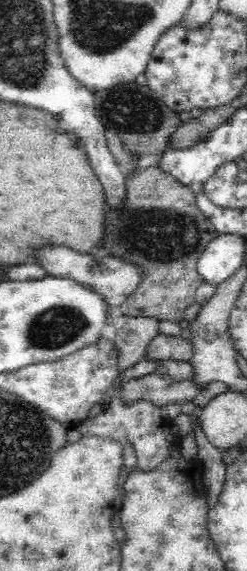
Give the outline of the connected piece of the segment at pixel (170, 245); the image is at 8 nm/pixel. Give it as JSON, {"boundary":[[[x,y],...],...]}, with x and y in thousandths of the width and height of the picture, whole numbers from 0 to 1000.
{"boundary":[[[648,291],[559,292],[534,305],[506,306],[506,340],[498,359],[474,363],[482,370],[449,370],[449,363],[433,363],[433,419],[417,419],[417,436],[437,445],[498,450],[498,459],[530,459],[579,475],[579,489],[555,496],[547,510],[482,534],[494,552],[583,552],[648,564],[676,560],[721,566],[749,555],[749,541],[789,531],[794,506],[826,494],[794,469],[802,450],[838,427],[879,415],[883,405],[794,357],[789,336]]]}

